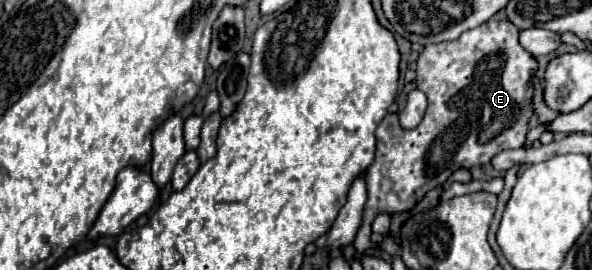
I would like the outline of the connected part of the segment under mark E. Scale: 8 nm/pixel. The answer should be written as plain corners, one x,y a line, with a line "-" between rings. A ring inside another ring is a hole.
490,19
490,21
482,23
480,27
476,27
476,29
470,29
470,31
466,31
466,33
462,33
456,41
434,43
434,45
426,45
426,47
424,47
422,55
418,57
416,83
418,83
418,89
424,91
426,97
428,97
428,109
426,109
426,113
424,113
420,125
414,127
414,129
402,129
400,123
398,123
398,115
396,115
396,113
388,113
388,115
380,121
380,125
378,125
378,131
376,131
376,159
374,159
374,163
368,167
366,177
364,177
364,179
366,179
366,187
368,187
368,201
366,201
366,205
364,205
362,225
360,225
360,229
358,229
358,233
356,233
356,239
354,239
354,247
356,247
358,253
364,253
364,251
370,247
372,221
374,221
376,215
380,215
380,213
392,215
392,213
410,211
412,207
416,207
416,203
422,201
422,197
424,197
428,191
432,191
432,189
444,185
446,179
448,179
454,171
458,171
458,169
472,169
474,165
486,165
486,163
490,163
490,157
494,157
496,153
506,151
506,149
520,149
520,147
524,145
524,141
526,141
526,131
528,131
528,121
530,121
530,117
532,117
532,75
536,73
536,67
538,67
536,59
534,59
528,51
524,51
524,47
518,43
518,29
516,29
510,21
494,21
494,19

